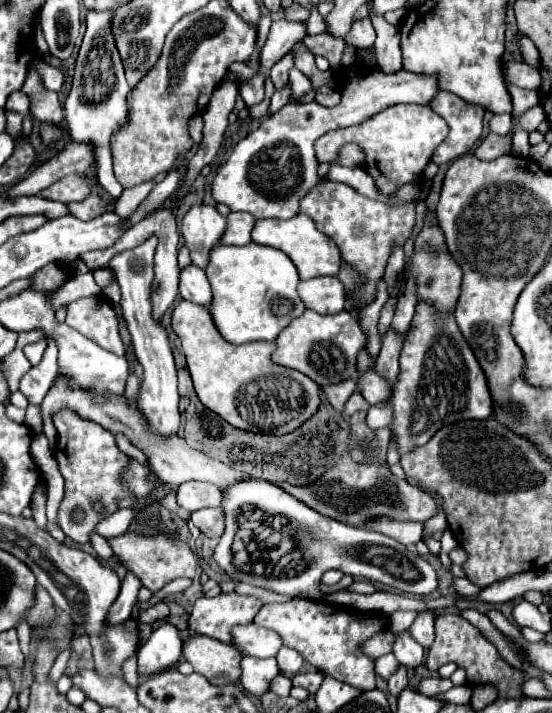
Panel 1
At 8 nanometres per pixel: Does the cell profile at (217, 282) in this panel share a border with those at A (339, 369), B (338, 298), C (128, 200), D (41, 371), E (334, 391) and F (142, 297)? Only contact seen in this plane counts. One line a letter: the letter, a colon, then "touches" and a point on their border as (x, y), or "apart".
A: touches (289, 322)
B: touches (299, 296)
C: apart
D: apart
E: apart
F: apart

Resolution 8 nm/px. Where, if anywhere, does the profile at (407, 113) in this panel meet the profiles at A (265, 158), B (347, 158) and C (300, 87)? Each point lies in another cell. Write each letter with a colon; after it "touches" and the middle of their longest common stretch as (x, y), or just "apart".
A: touches (360, 123)
B: touches (344, 144)
C: apart

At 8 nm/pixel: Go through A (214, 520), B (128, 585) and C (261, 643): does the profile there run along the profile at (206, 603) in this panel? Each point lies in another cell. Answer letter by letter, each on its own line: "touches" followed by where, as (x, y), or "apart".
A: apart
B: apart
C: touches (233, 626)

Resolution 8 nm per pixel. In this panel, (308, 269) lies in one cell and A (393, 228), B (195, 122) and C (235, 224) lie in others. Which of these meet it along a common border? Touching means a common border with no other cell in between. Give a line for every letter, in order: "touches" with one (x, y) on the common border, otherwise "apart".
A: touches (323, 233)
B: apart
C: touches (251, 230)

